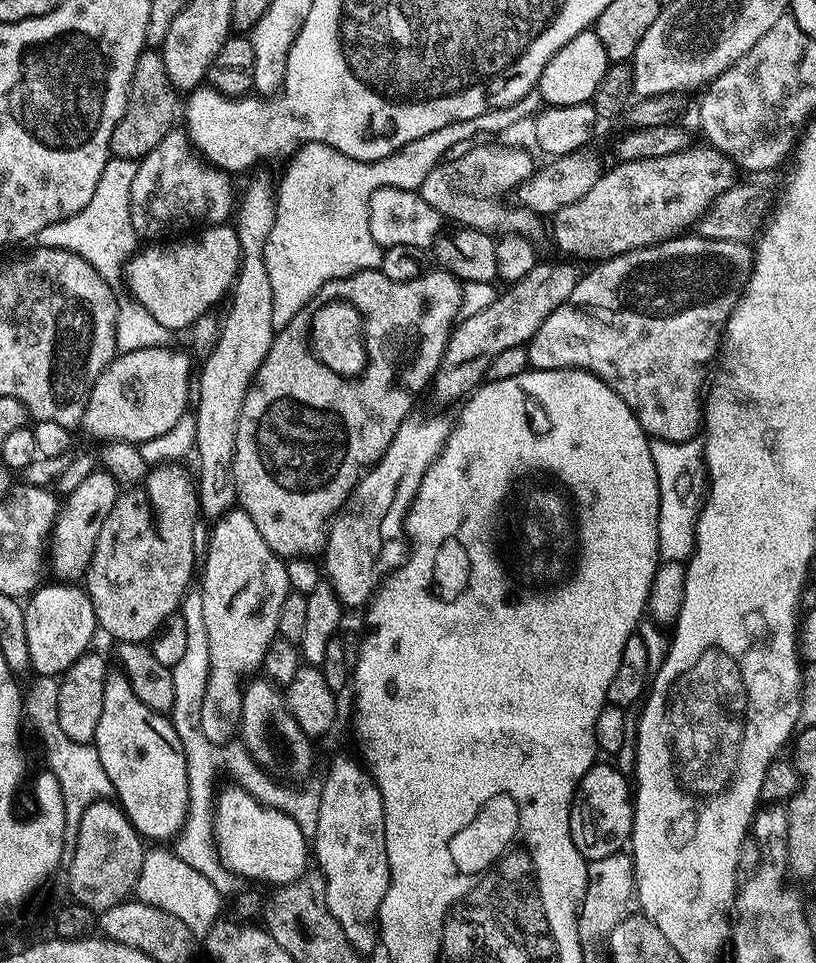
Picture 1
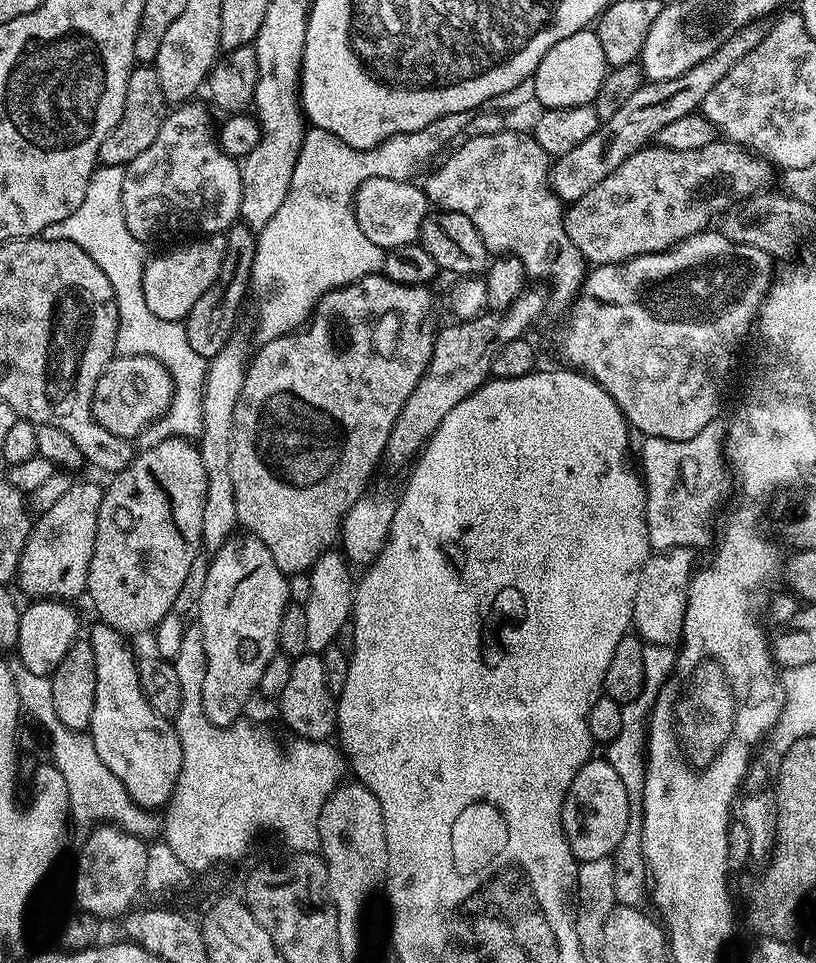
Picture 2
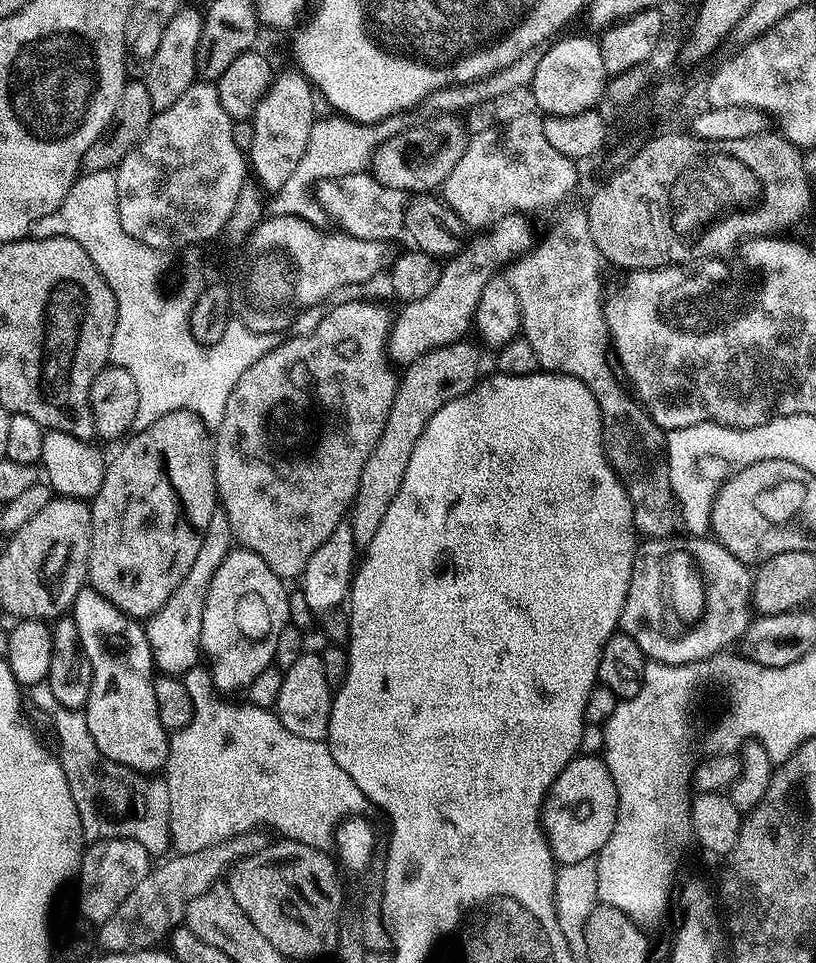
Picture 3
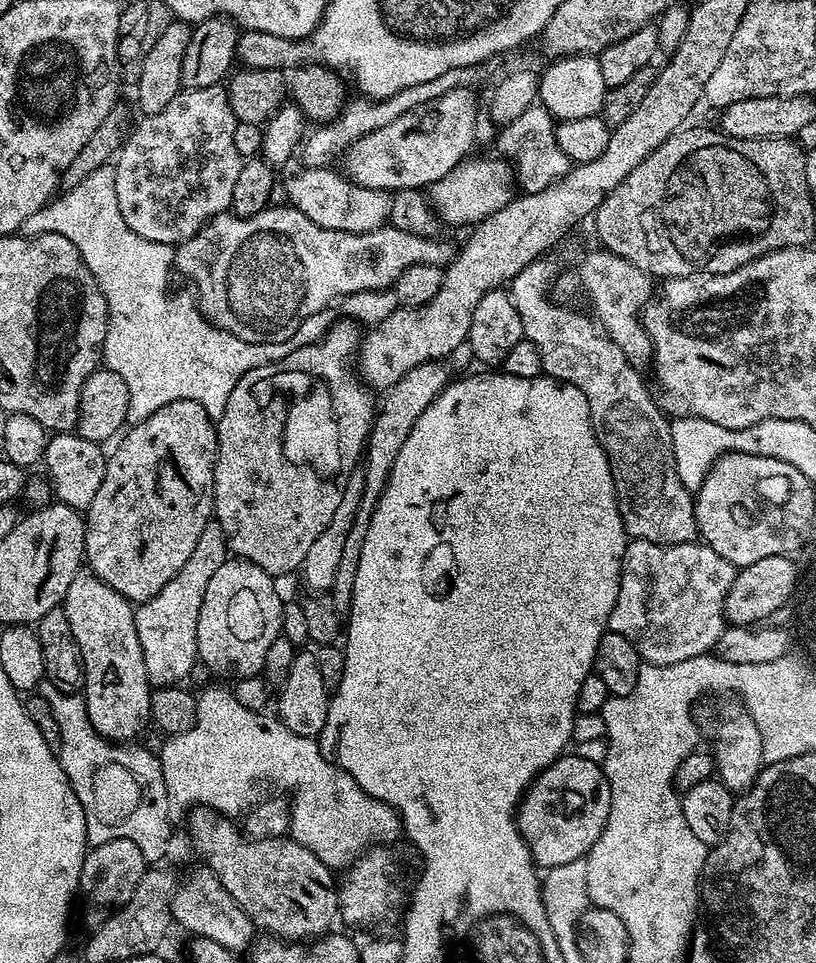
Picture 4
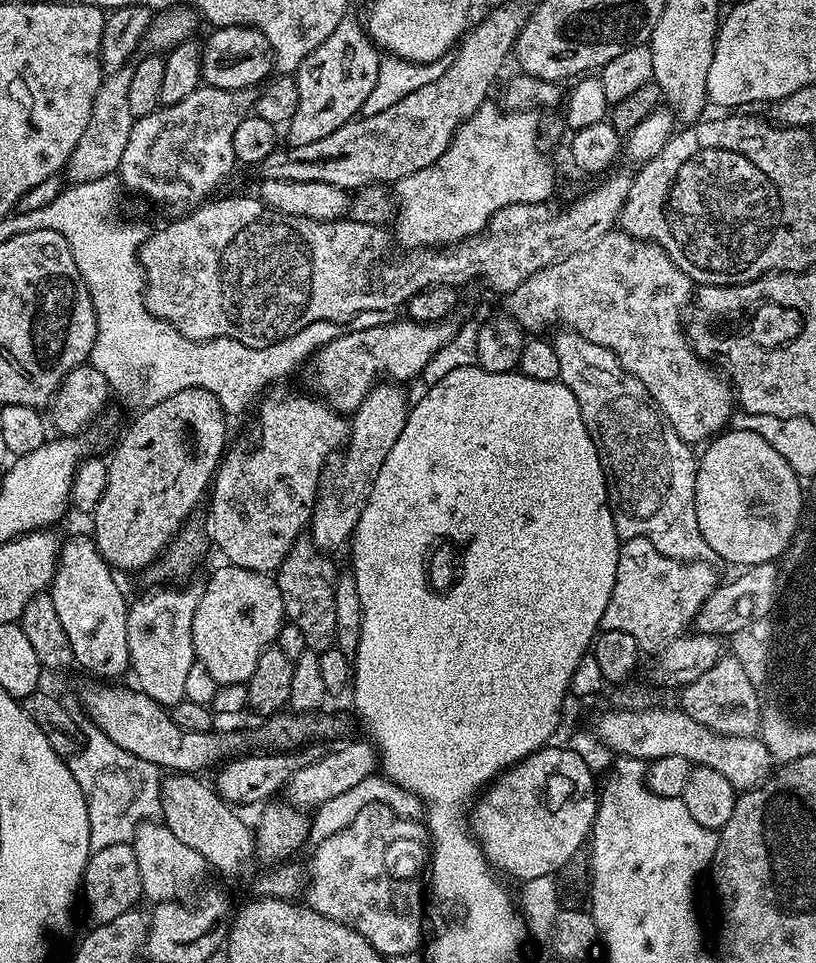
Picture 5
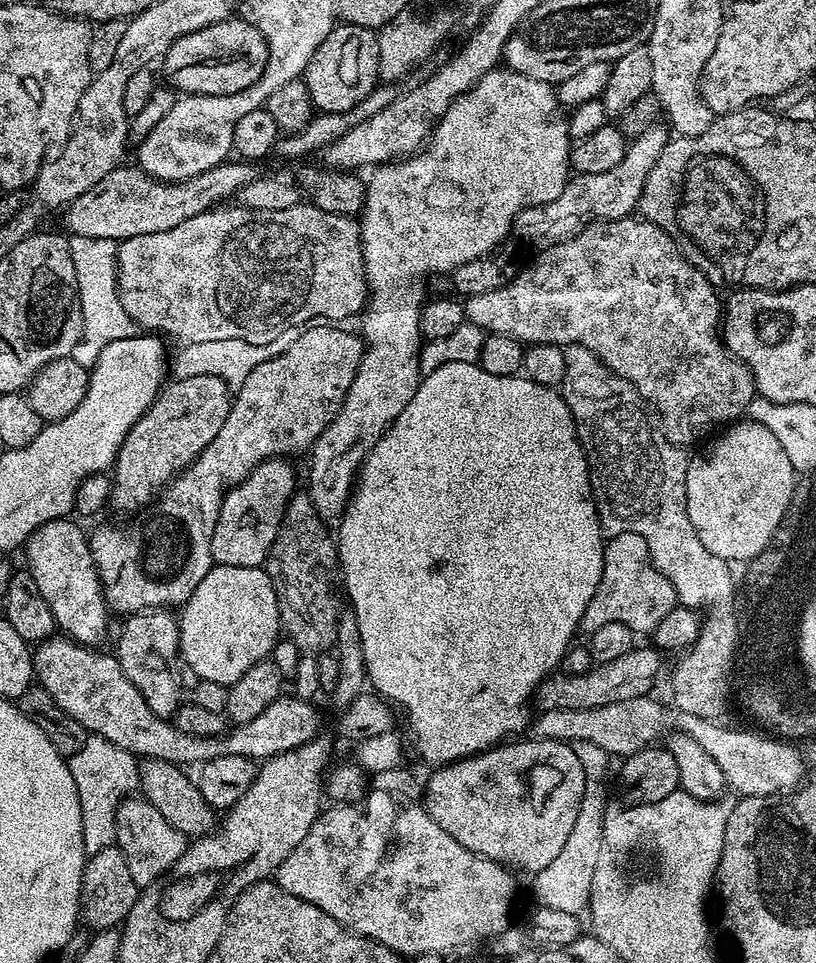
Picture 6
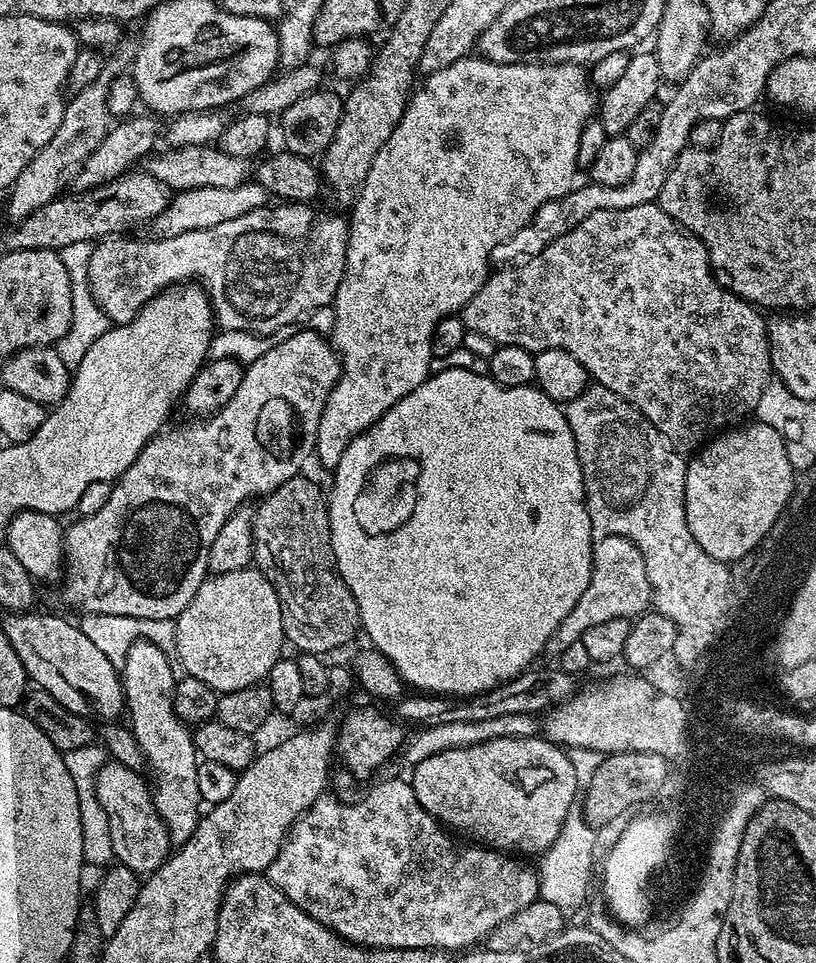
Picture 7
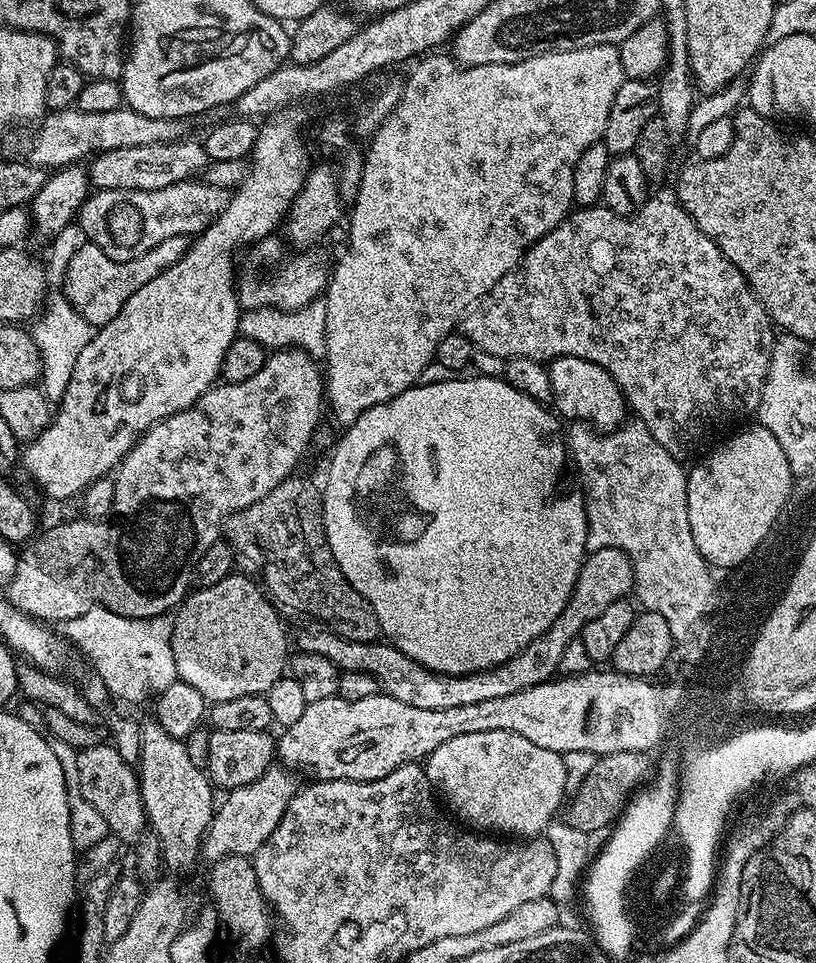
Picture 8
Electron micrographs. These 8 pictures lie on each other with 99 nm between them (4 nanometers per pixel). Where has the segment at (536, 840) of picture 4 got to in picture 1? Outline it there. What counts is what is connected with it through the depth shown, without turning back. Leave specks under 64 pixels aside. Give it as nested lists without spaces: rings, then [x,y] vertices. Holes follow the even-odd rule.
[[[597,762],[593,764],[576,788],[576,797],[572,799],[570,814],[570,830],[574,838],[574,846],[591,862],[601,860],[615,852],[625,851],[632,839],[632,809],[634,792],[630,780],[616,768]]]

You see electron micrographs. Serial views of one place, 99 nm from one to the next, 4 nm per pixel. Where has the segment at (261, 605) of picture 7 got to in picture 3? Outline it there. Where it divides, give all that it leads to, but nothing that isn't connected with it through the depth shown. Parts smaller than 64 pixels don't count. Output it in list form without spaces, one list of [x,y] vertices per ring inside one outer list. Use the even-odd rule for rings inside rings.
[[[237,547],[218,566],[206,594],[200,635],[200,647],[206,660],[208,656],[217,693],[243,693],[262,670],[273,667],[278,634],[290,622],[288,593],[285,581],[249,548]]]

